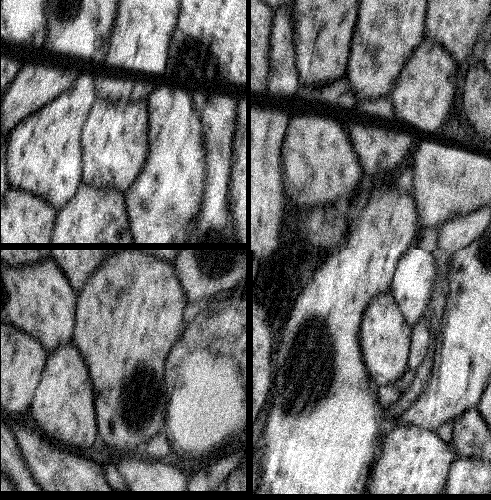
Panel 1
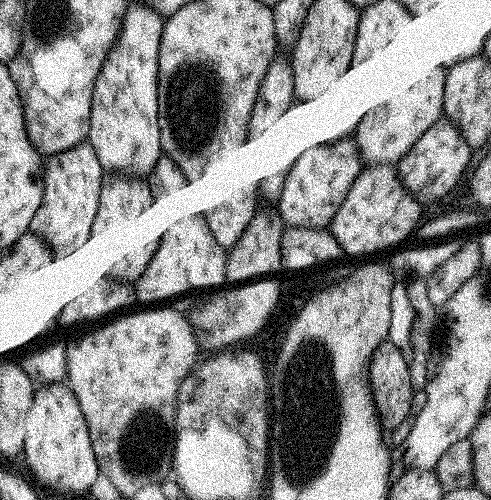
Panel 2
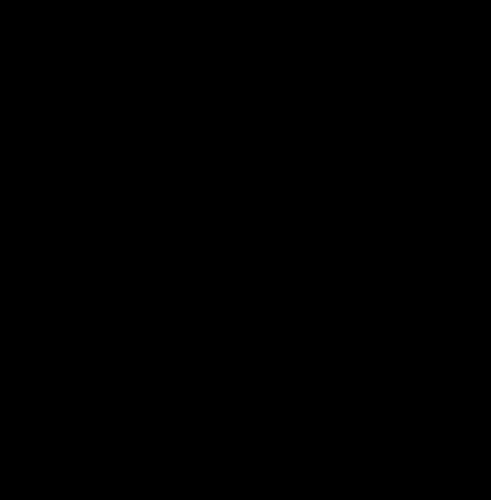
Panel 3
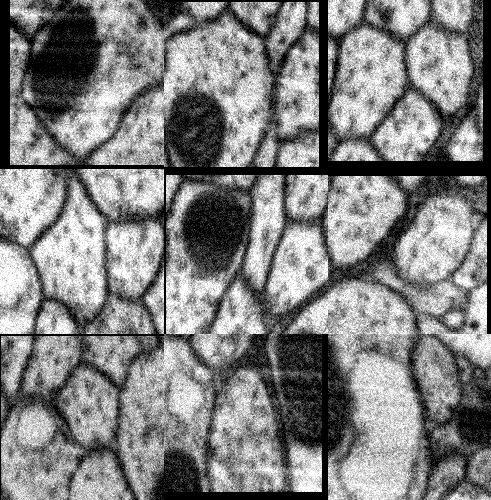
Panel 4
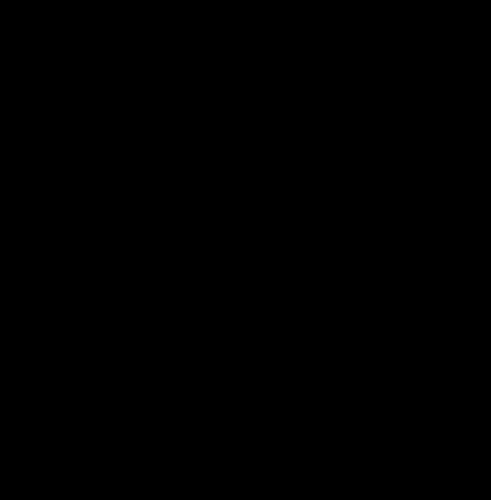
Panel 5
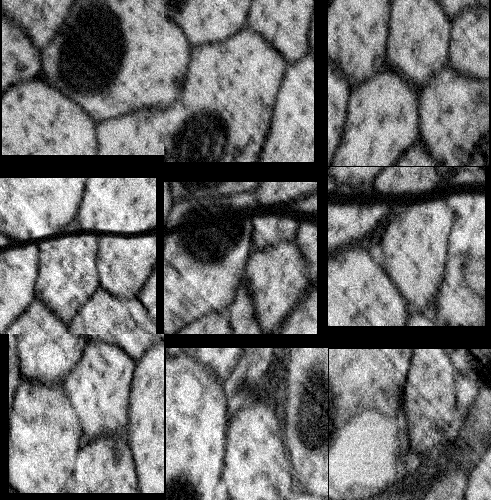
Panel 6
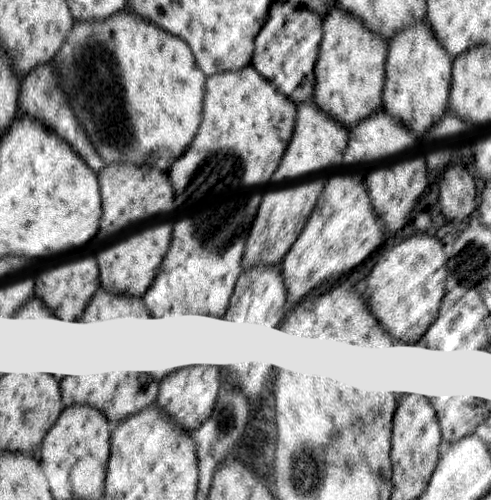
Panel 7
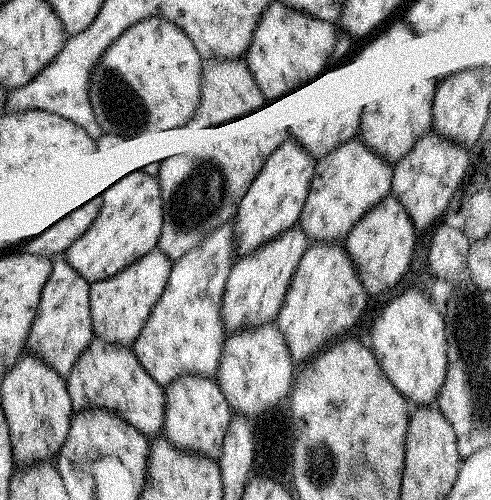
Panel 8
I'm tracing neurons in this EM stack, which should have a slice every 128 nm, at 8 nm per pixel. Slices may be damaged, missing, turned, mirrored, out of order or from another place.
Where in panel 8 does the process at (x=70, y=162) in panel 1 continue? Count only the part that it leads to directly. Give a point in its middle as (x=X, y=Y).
(x=64, y=323)

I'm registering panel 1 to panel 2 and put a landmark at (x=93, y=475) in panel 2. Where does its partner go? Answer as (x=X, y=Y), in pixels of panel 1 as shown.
(x=91, y=449)

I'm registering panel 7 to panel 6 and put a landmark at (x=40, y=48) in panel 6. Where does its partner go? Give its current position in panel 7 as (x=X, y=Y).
(x=36, y=52)

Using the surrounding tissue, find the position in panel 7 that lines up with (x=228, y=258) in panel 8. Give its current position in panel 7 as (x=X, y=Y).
(x=237, y=220)

